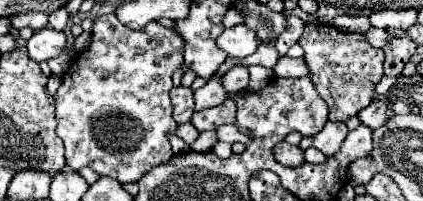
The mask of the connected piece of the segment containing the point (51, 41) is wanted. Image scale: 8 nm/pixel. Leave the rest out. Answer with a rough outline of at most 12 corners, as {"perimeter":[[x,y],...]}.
{"perimeter":[[37,30],[27,40],[29,56],[45,62],[67,46],[65,34]]}

